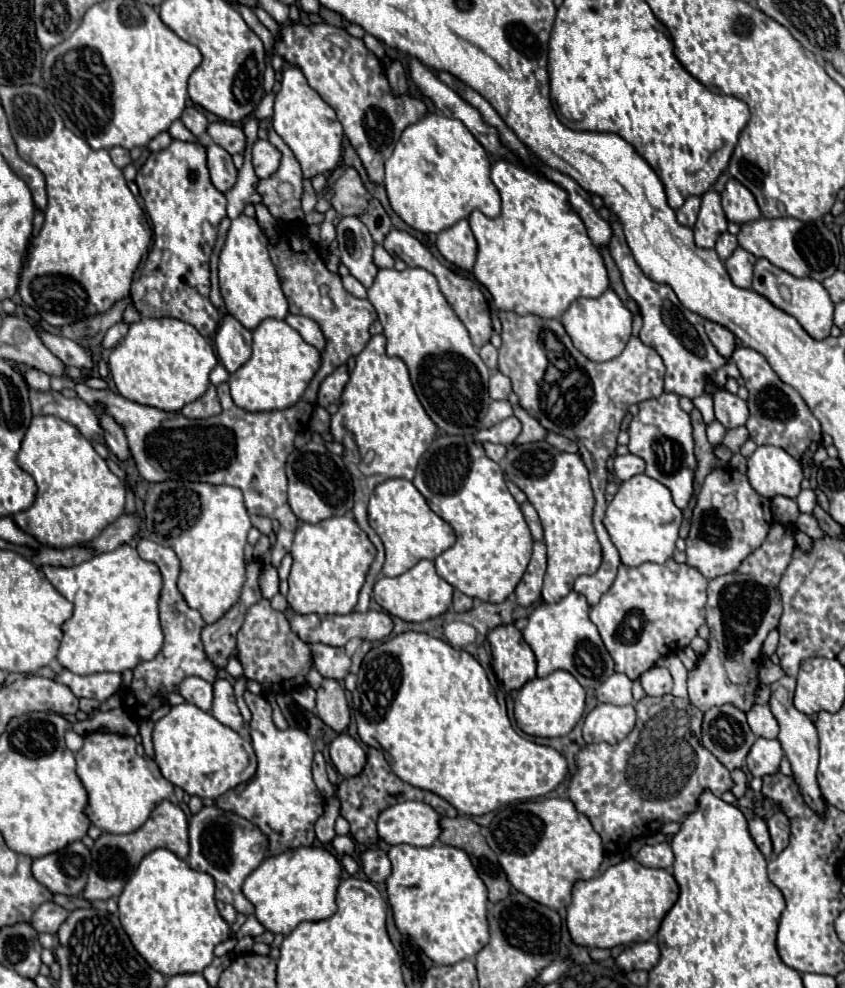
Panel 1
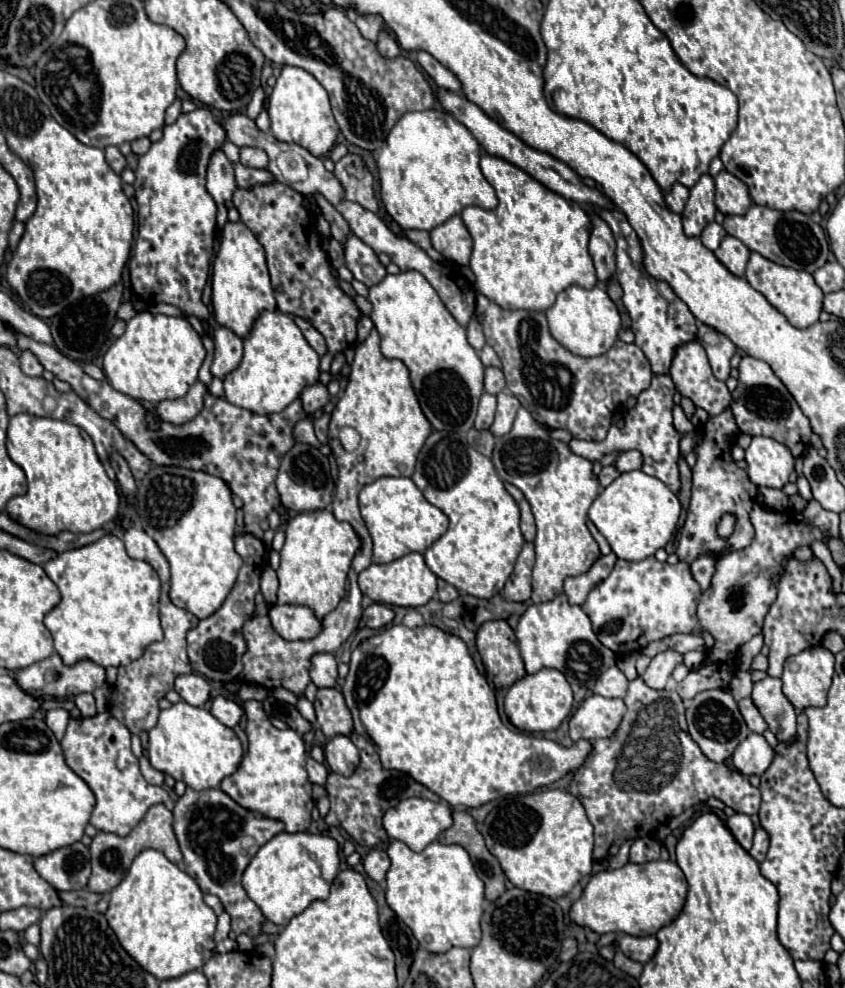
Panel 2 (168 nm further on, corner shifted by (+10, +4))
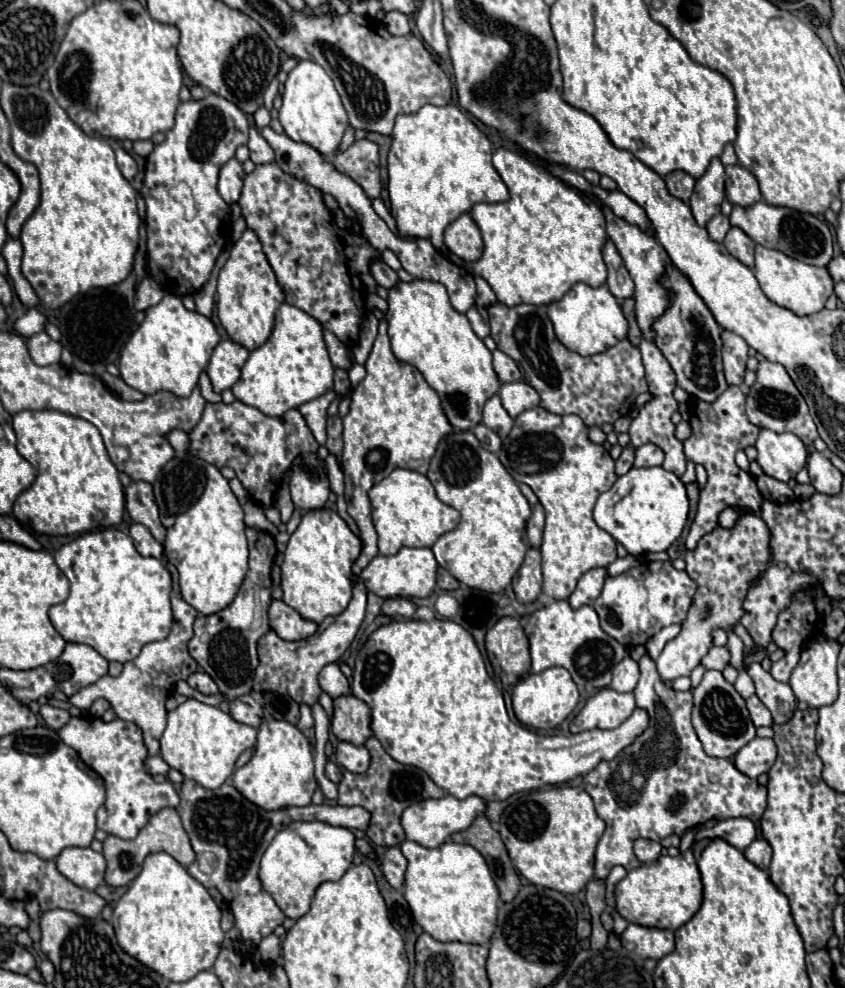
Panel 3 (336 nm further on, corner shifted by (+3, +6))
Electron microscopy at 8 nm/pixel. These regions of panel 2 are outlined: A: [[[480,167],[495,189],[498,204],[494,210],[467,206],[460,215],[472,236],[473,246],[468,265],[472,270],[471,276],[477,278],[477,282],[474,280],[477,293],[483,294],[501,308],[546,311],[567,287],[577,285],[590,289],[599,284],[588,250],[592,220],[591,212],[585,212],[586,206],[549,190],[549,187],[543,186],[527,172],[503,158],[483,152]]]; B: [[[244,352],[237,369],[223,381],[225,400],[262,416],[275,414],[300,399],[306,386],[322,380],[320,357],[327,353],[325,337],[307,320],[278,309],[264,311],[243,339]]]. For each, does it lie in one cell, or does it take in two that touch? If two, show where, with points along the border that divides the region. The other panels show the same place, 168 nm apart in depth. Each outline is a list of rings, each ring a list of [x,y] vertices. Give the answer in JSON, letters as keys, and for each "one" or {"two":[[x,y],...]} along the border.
{"A":"one","B":{"two":[[293,316],[292,320],[319,357]]}}

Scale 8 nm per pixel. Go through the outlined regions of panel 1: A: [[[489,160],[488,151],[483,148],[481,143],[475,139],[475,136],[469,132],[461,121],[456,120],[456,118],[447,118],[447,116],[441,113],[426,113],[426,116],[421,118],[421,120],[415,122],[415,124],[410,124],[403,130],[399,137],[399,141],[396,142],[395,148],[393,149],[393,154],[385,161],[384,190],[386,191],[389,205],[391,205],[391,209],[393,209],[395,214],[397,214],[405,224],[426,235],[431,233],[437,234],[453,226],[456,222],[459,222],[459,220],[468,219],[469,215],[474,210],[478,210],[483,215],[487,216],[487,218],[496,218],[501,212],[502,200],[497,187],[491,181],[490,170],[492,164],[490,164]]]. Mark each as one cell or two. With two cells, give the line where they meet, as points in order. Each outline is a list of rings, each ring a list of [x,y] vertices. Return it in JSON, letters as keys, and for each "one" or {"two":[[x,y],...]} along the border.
{"A":"one"}

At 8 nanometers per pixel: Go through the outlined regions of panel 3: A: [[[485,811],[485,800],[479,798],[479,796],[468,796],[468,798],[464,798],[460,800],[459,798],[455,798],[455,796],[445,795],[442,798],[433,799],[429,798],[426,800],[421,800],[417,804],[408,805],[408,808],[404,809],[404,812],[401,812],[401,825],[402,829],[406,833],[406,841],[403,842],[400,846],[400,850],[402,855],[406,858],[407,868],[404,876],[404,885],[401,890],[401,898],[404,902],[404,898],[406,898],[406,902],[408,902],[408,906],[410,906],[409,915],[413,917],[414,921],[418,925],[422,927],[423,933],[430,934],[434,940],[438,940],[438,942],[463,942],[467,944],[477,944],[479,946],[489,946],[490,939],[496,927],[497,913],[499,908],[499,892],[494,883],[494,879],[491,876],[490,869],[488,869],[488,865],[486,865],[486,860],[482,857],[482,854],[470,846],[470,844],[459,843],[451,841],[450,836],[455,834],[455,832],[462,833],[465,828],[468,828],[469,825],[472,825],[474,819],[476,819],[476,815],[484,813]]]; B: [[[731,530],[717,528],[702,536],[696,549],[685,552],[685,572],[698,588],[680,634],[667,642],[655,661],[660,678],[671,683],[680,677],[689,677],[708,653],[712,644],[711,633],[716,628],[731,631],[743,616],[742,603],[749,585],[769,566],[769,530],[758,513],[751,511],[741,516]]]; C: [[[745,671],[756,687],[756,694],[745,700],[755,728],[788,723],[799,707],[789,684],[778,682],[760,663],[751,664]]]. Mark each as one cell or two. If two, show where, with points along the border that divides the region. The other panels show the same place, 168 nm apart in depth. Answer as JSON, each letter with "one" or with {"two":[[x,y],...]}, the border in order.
{"A":{"two":[[407,840],[416,841],[426,847],[435,847],[445,840],[449,840]]},"B":"one","C":{"two":[[755,695],[769,711],[773,722]]}}

